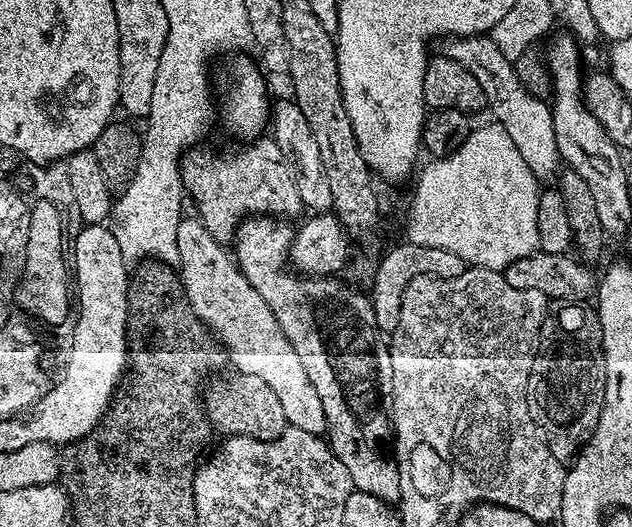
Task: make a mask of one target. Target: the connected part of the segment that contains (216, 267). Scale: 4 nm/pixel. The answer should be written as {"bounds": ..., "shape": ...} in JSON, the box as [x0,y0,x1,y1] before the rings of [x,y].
{"bounds":[177,218,327,436],"shape":[[[182,218],[177,234],[179,274],[191,309],[195,309],[197,316],[217,336],[229,353],[229,363],[237,366],[240,374],[259,377],[266,385],[271,385],[283,404],[289,426],[324,436],[327,417],[323,413],[323,401],[319,401],[319,393],[315,393],[315,385],[311,385],[303,361],[283,333],[275,313],[271,313],[267,301],[249,284],[236,258],[225,252],[226,248],[218,239],[211,237],[200,218],[192,218]]]}

